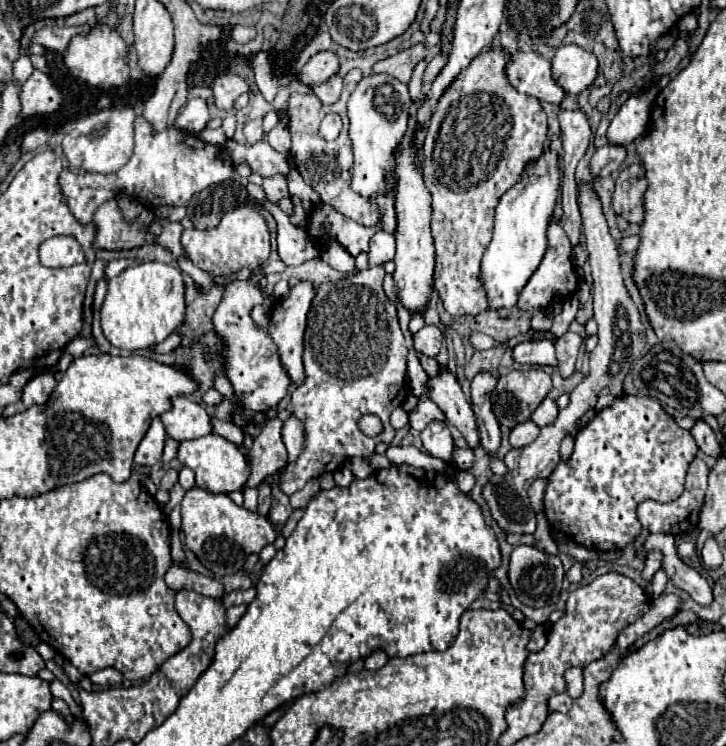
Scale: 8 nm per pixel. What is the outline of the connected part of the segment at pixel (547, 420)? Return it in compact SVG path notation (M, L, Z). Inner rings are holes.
M546 397L539 407L533 411L533 415L531 415L531 421L539 427L539 429L543 429L543 427L547 427L547 425L551 425L558 416L558 406L556 401L552 400L549 397Z

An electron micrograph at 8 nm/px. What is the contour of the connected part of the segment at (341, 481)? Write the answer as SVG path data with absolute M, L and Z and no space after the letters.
M342 467L340 470L337 469L333 473L333 477L335 477L335 483L339 487L349 487L353 483L353 473L347 467Z

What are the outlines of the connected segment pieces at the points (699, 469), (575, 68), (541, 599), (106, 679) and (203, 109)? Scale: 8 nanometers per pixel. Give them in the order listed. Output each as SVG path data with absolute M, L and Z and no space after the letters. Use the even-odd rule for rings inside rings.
M695 457L693 463L689 465L689 473L687 473L687 483L685 483L685 491L683 495L677 499L677 501L671 501L671 503L657 503L657 501L643 501L639 507L637 507L637 515L639 515L639 521L641 525L649 531L649 533L675 533L675 535L681 535L685 531L693 531L697 527L697 521L699 521L699 511L701 511L701 505L703 505L703 497L705 497L705 489L707 489L707 475L709 475L709 469L707 465Z
M561 45L551 61L555 81L567 93L581 93L597 77L597 57L579 45Z
M519 545L511 553L509 581L513 585L517 599L527 607L539 609L539 607L547 607L551 603L557 603L563 575L565 575L563 565L561 565L559 557L555 557L555 555L547 555L547 553L537 551L535 547L529 547L529 545Z
M101 669L101 671L95 671L87 677L89 677L91 683L97 683L101 687L111 687L111 685L123 683L123 675L117 669Z
M191 99L187 101L177 119L177 129L197 135L199 131L205 129L207 121L209 121L209 105L205 103L205 99Z

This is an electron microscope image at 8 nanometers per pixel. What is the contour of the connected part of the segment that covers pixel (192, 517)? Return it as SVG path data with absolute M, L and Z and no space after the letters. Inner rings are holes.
M191 487L185 493L181 515L185 545L209 571L213 571L215 577L225 577L241 571L251 553L261 553L265 545L273 545L277 539L277 531L267 521L267 517L251 513L245 507L237 507L229 495L213 495L199 487Z

